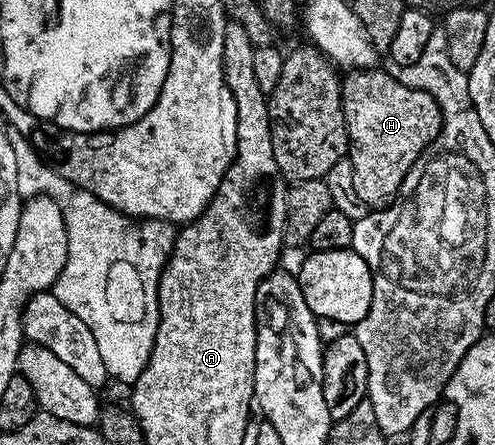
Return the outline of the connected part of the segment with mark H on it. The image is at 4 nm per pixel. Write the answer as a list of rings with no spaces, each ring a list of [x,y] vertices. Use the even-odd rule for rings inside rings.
[[[350,70],[341,80],[341,100],[343,101],[343,109],[345,110],[345,126],[349,129],[349,150],[347,155],[348,158],[352,159],[353,168],[355,169],[355,193],[359,193],[362,203],[369,209],[380,209],[386,206],[400,192],[403,181],[407,177],[407,173],[413,168],[413,164],[426,151],[430,150],[433,138],[441,131],[441,110],[435,101],[435,97],[431,97],[425,91],[403,85],[396,74],[388,75],[387,72],[379,70]]]

